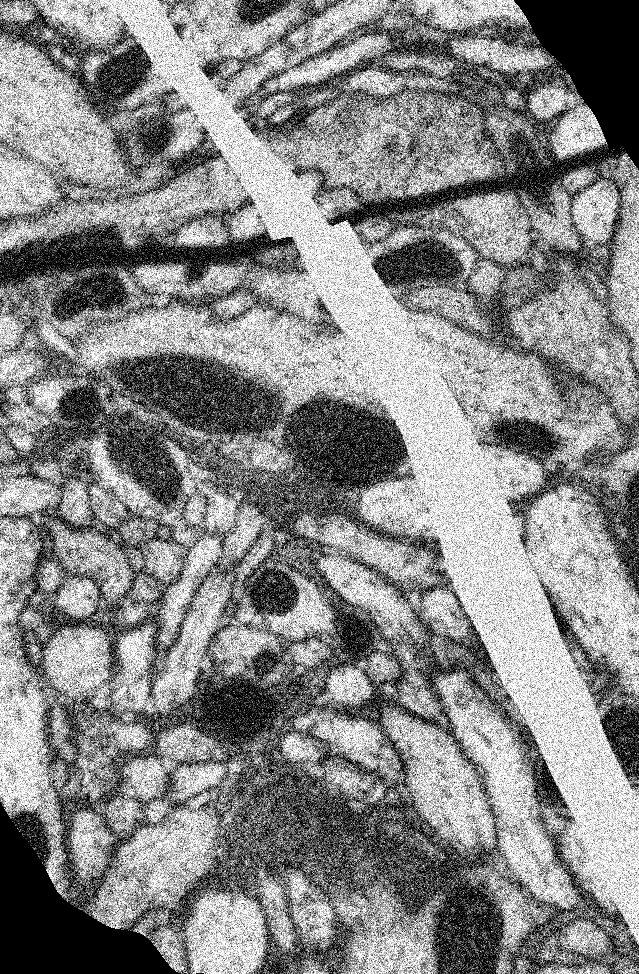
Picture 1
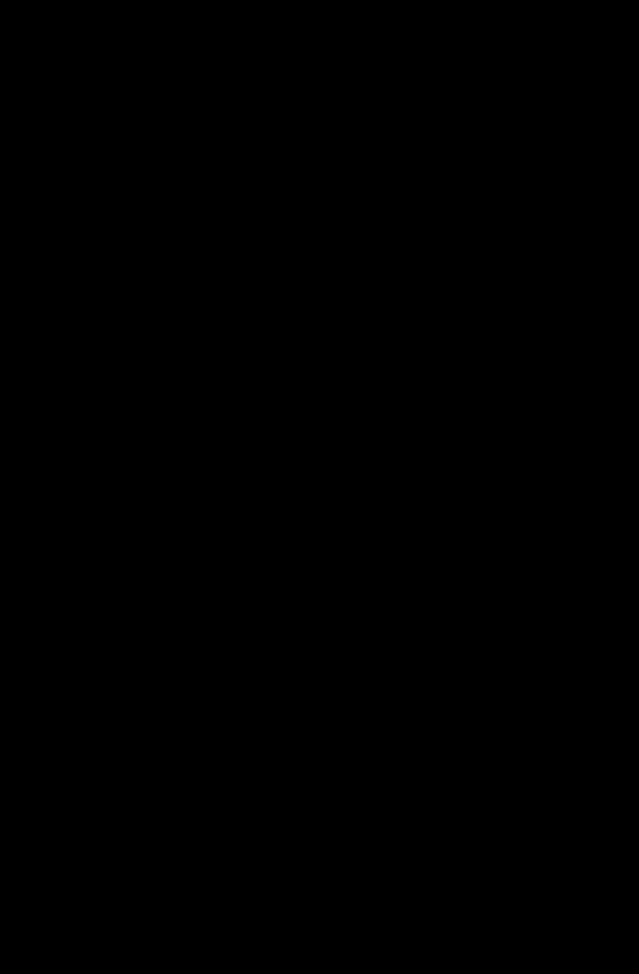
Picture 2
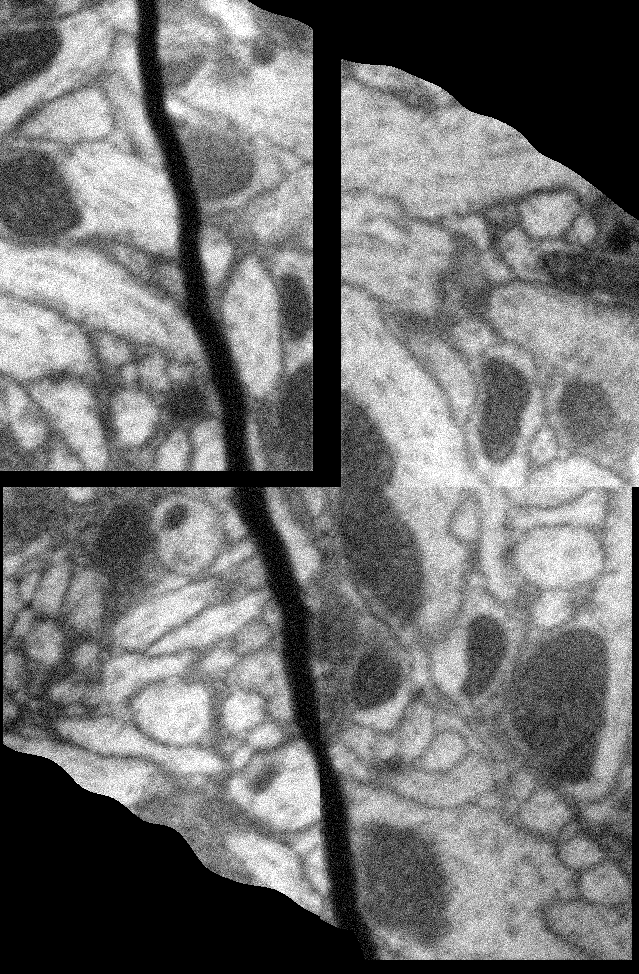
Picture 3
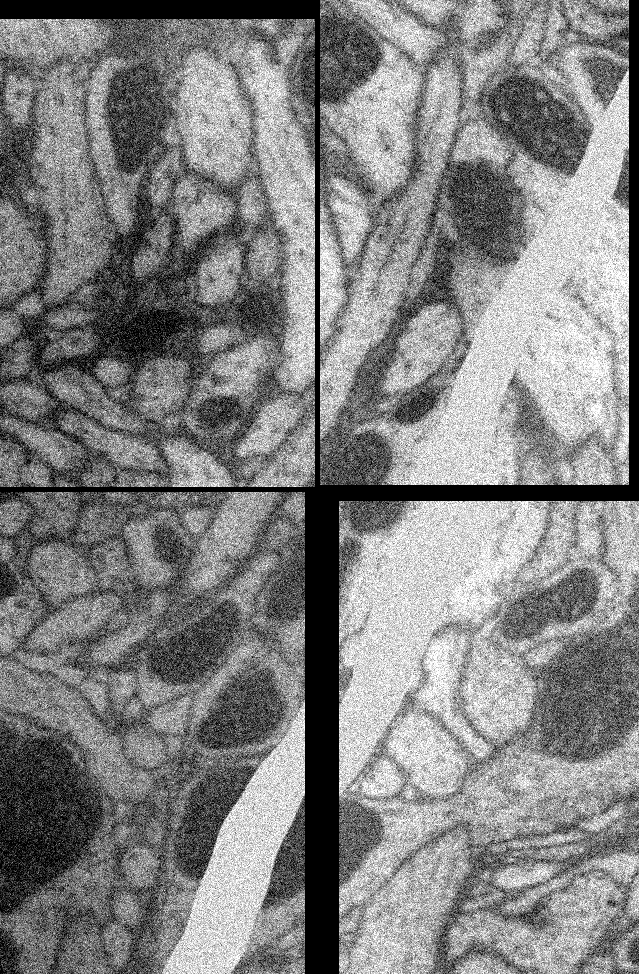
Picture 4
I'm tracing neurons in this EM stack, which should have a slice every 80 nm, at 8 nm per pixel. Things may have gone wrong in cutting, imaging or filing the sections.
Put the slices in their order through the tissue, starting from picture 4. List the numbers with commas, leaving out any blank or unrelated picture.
4, 3, 1

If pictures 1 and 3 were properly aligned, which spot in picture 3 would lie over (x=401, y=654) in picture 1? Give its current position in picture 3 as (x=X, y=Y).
(x=176, y=360)

